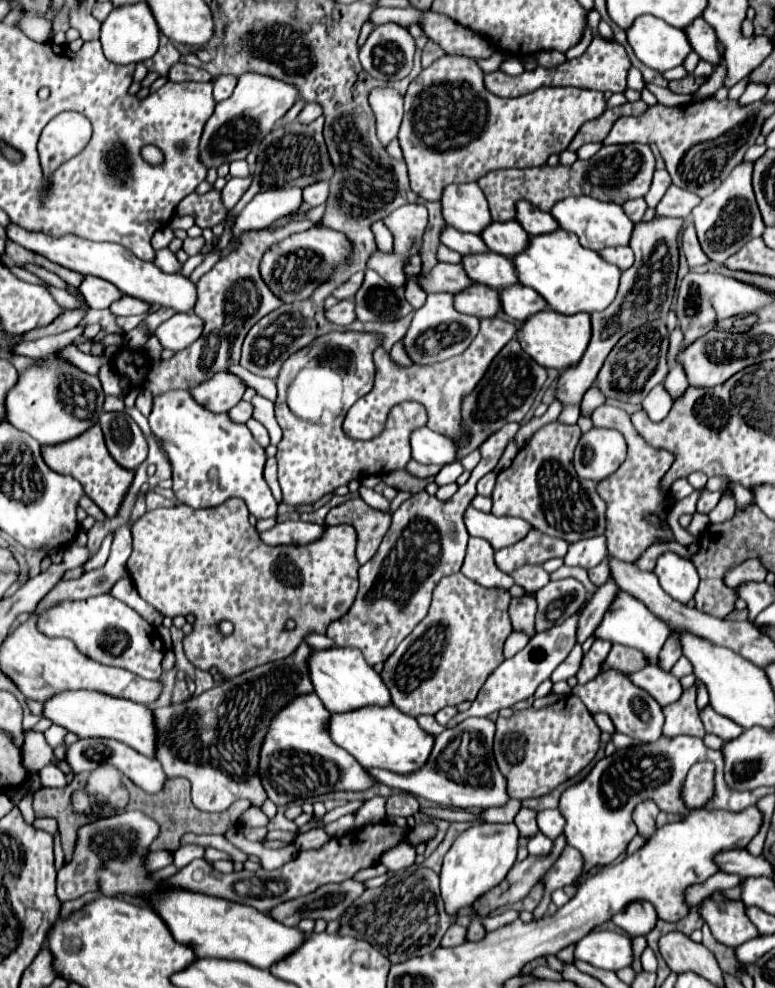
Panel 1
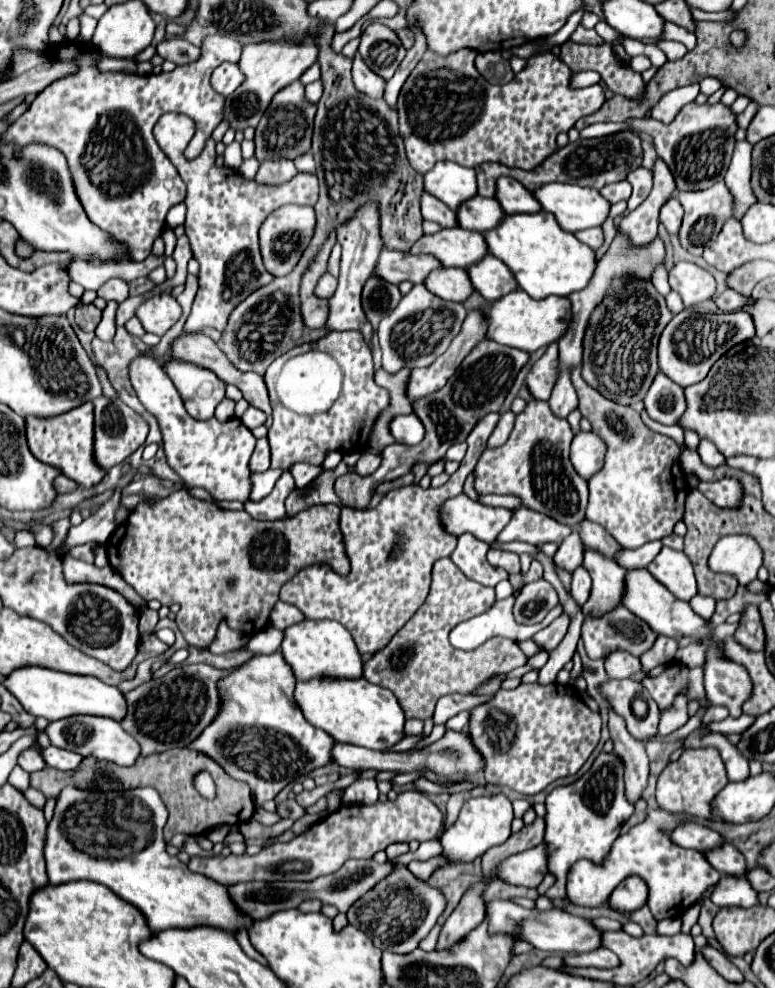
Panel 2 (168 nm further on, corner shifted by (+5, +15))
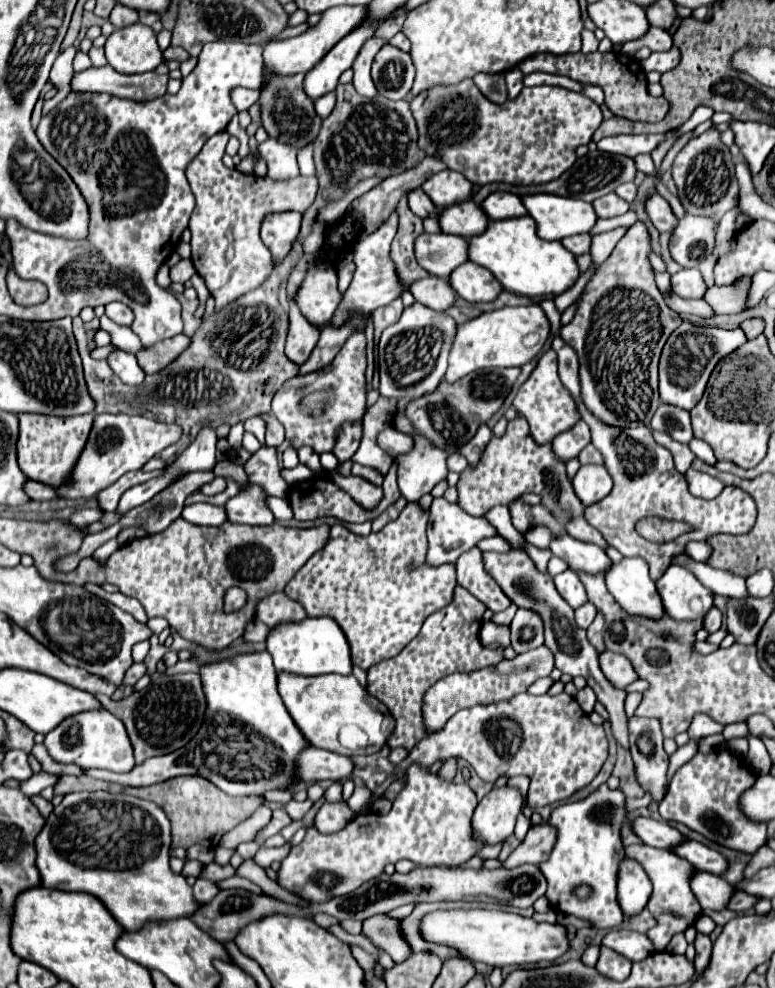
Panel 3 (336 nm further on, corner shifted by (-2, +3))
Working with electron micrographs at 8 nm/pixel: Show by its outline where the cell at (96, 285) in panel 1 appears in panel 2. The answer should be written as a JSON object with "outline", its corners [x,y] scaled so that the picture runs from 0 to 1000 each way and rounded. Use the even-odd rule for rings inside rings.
{"outline":[[[145,281],[137,287],[132,287],[126,291],[126,300],[134,304],[150,304],[150,306],[160,306],[165,302],[165,287],[155,281]]]}

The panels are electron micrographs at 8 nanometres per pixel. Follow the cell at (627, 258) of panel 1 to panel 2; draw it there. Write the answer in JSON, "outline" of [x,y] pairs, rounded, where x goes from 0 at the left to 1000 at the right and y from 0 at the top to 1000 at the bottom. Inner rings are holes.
{"outline":[[[761,231],[761,233],[751,233],[743,237],[746,243],[751,243],[754,247],[759,247],[764,253],[772,253],[779,247],[779,233],[777,231]]]}

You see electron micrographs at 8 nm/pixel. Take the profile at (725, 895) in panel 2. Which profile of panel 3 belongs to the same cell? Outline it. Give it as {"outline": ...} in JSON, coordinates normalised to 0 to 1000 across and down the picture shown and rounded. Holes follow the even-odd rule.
{"outline":[[[894,881],[894,885],[889,887],[889,897],[907,919],[935,921],[935,917],[943,909],[943,905],[941,905],[943,895],[930,891],[930,887],[925,887],[925,885]]]}

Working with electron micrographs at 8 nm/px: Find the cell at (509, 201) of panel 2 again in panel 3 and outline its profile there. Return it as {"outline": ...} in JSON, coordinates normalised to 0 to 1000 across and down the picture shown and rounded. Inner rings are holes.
{"outline":[[[636,194],[618,209],[631,223],[652,223],[654,219],[680,217],[677,209],[672,206],[672,200],[657,194]]]}

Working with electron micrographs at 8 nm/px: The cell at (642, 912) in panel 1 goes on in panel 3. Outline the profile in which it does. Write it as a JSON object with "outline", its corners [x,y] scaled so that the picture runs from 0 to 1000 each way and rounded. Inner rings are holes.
{"outline":[[[804,868],[796,883],[796,911],[806,925],[825,925],[840,907],[840,891],[817,868]]]}

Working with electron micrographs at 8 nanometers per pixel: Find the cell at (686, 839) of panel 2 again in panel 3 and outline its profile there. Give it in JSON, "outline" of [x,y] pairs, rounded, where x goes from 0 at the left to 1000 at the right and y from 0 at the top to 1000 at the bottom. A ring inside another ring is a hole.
{"outline":[[[827,826],[817,828],[814,840],[819,842],[819,846],[827,848],[827,852],[843,858],[863,860],[868,858],[868,854],[879,854],[879,850],[884,850],[884,846],[876,840],[871,840],[861,832],[848,832],[843,828],[827,828]]]}

